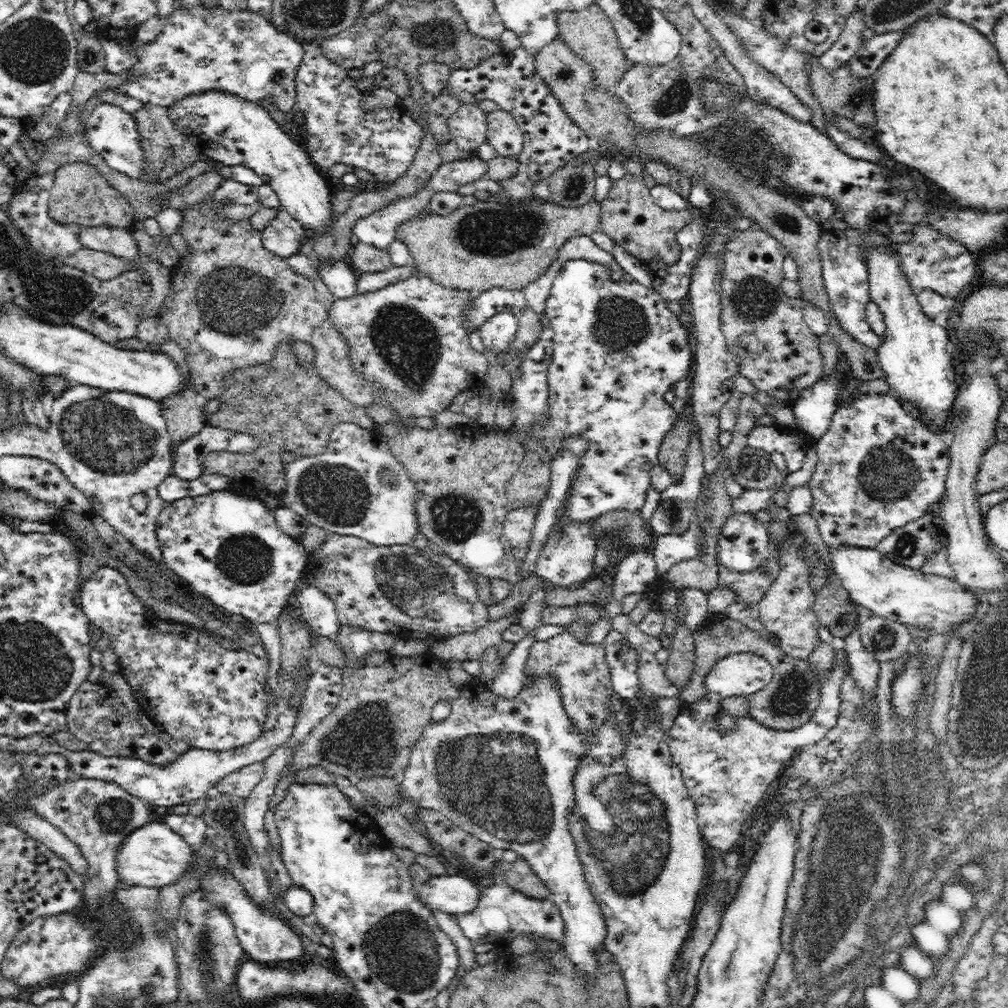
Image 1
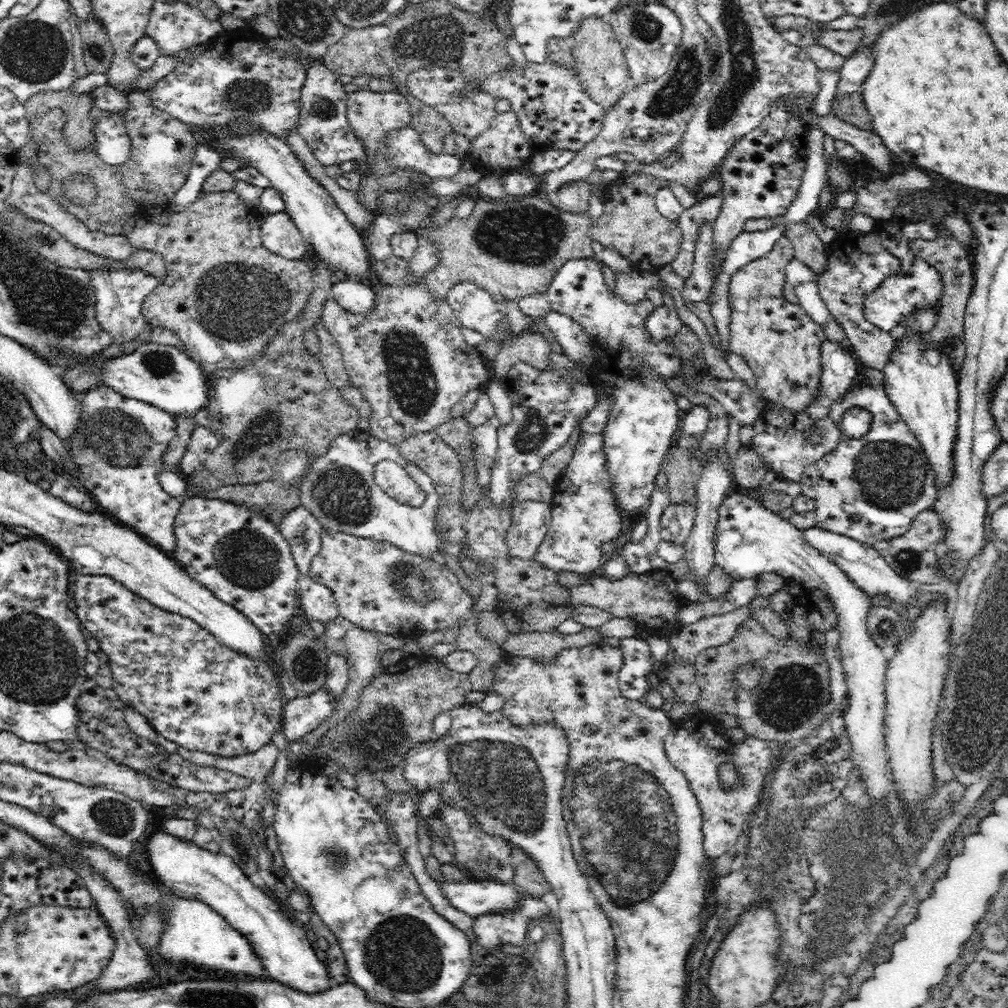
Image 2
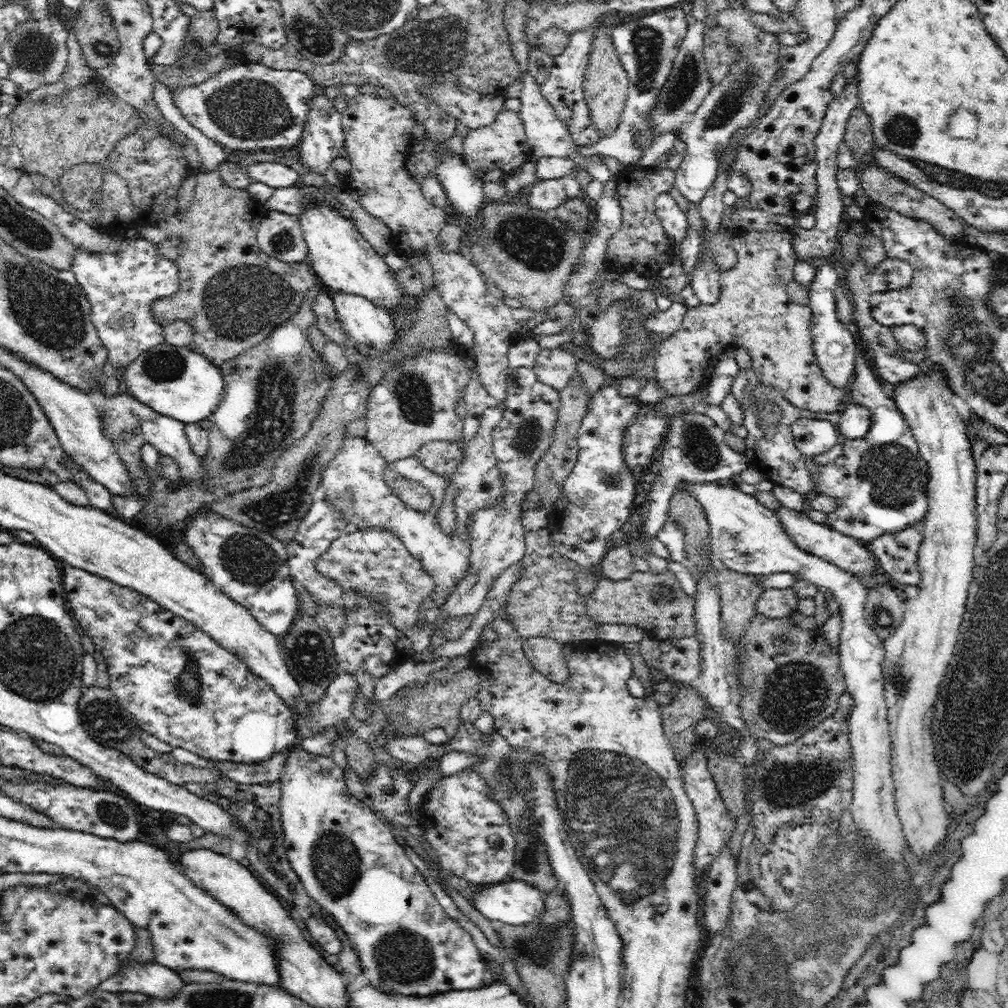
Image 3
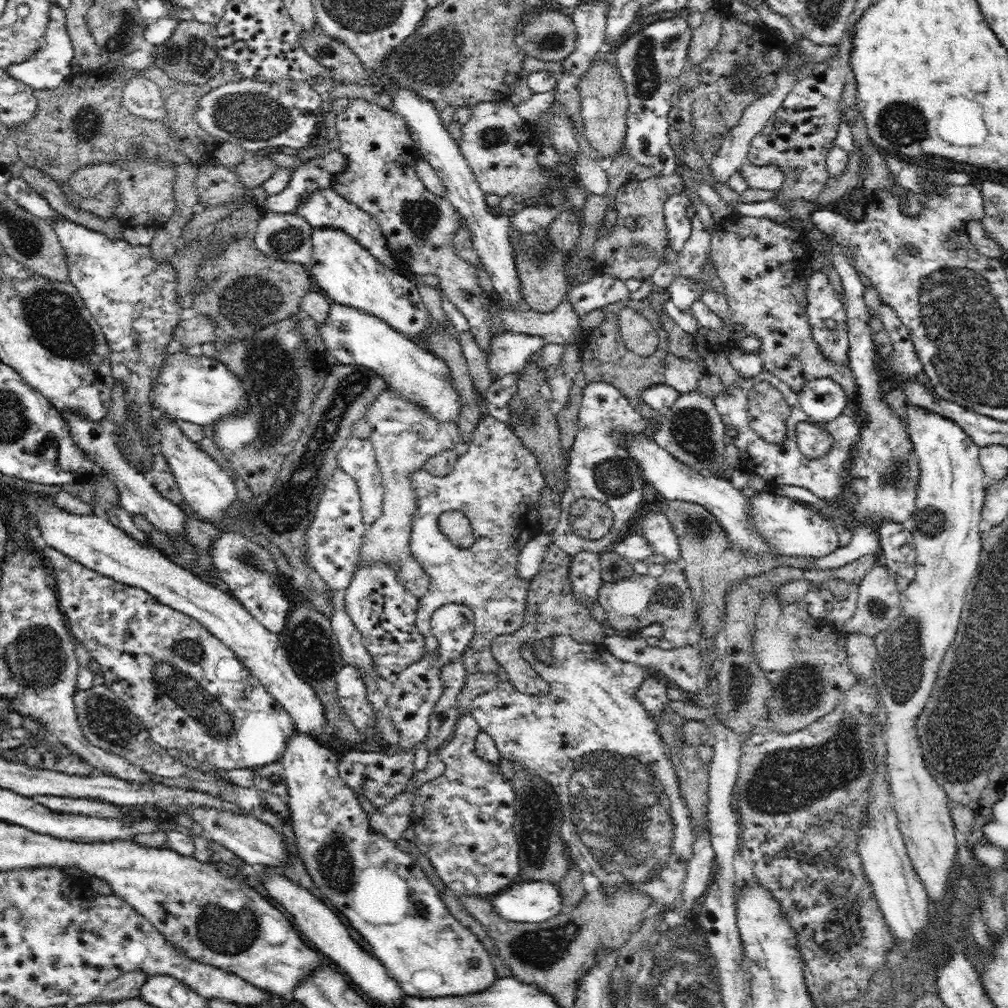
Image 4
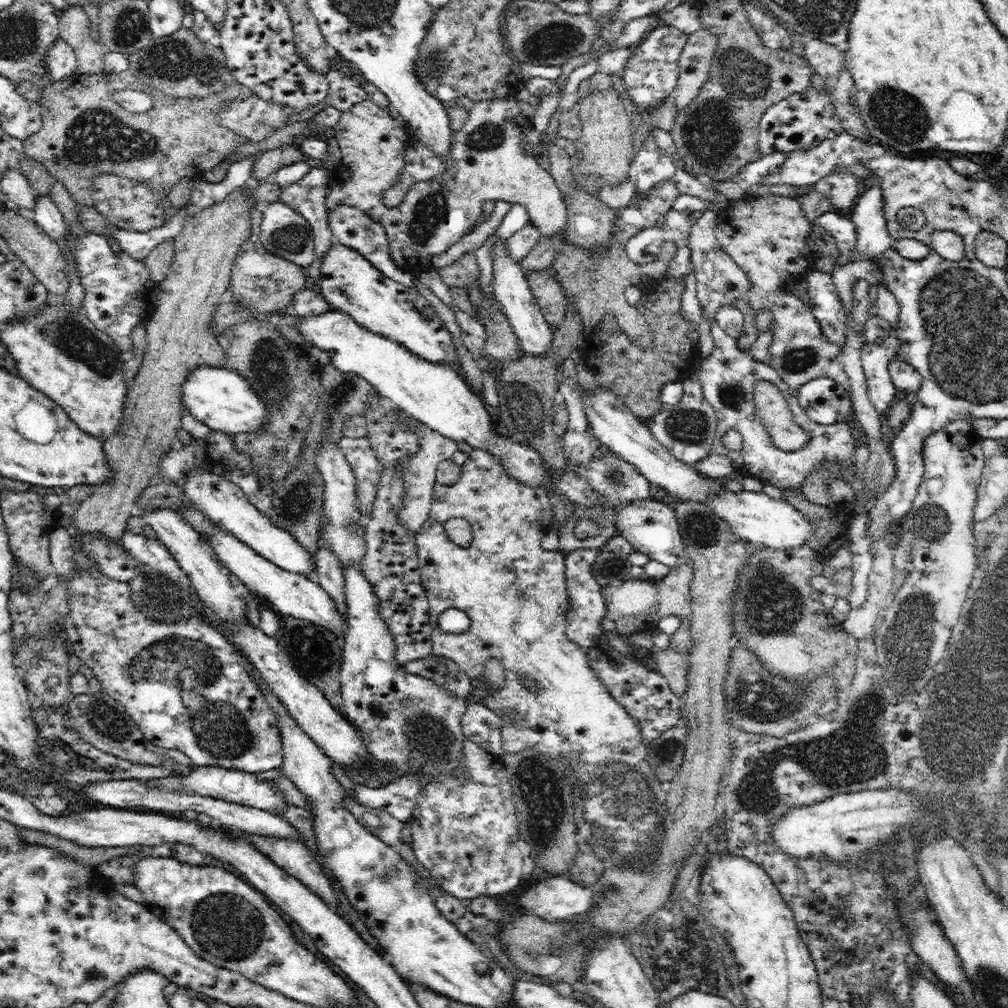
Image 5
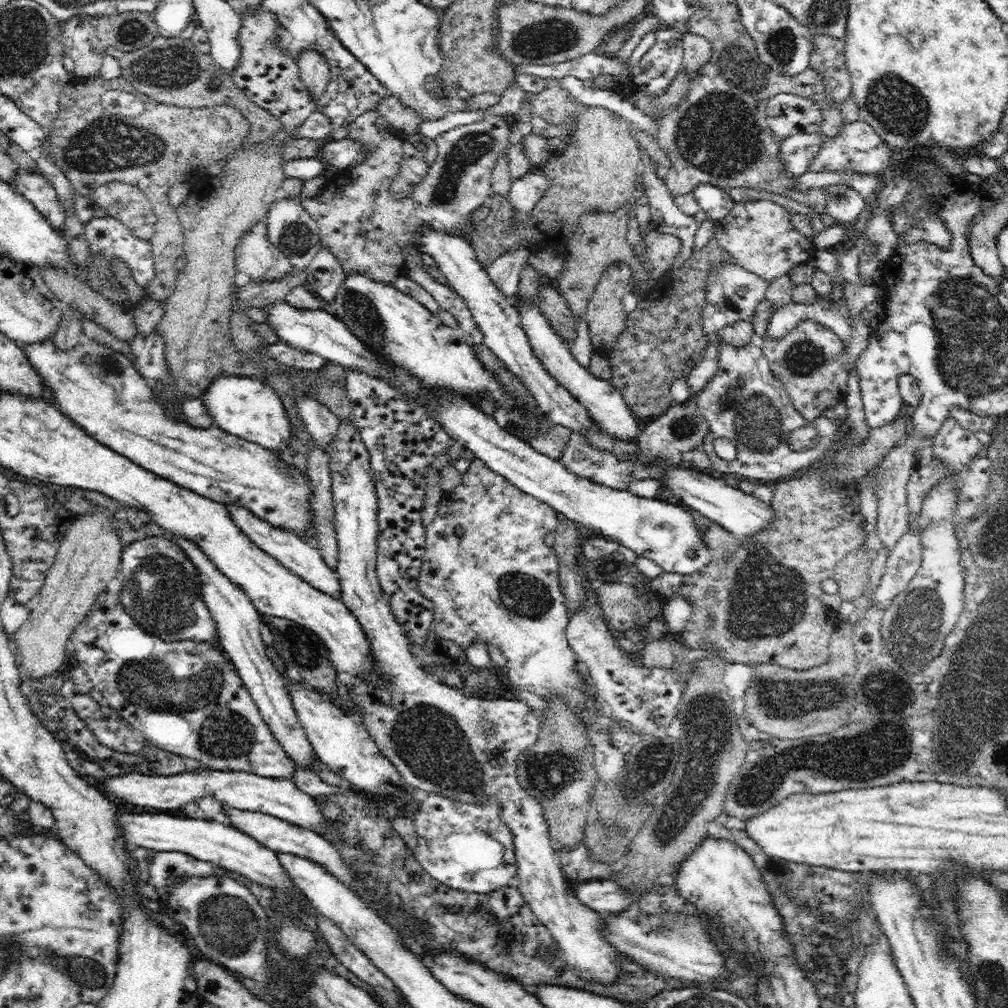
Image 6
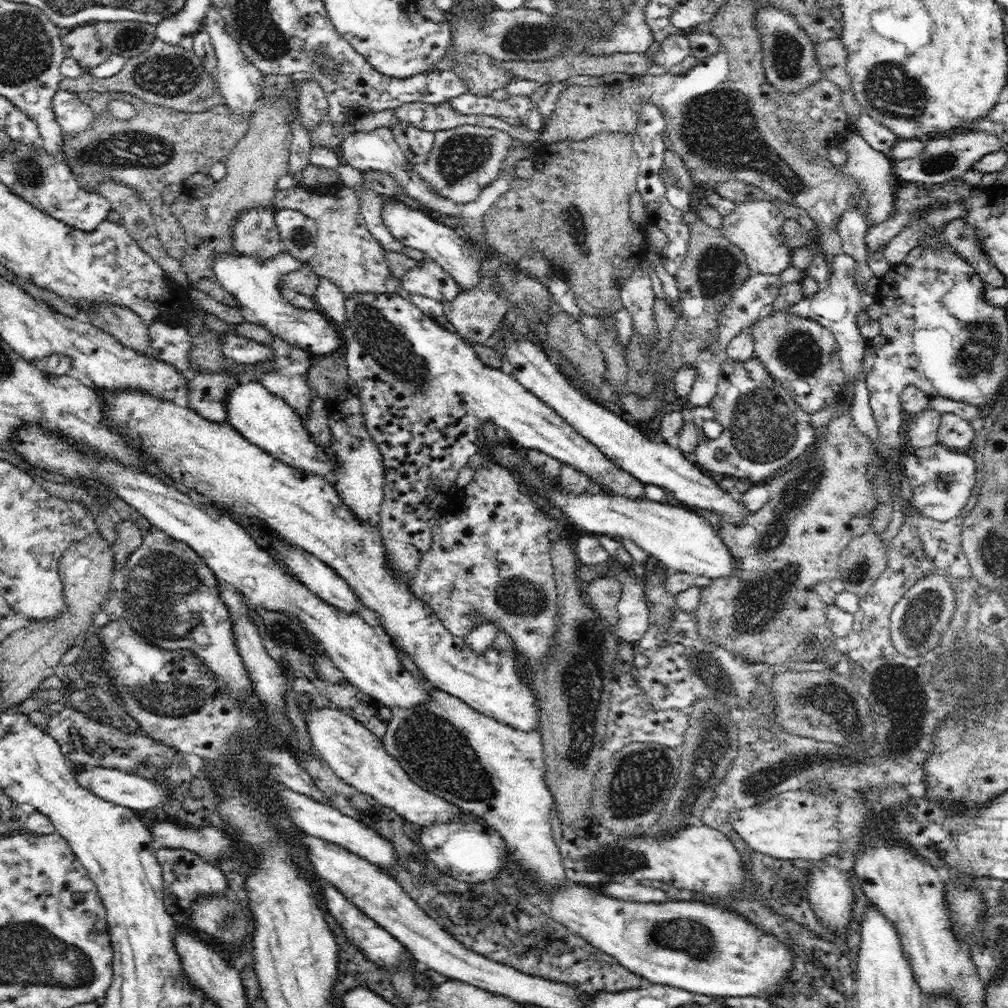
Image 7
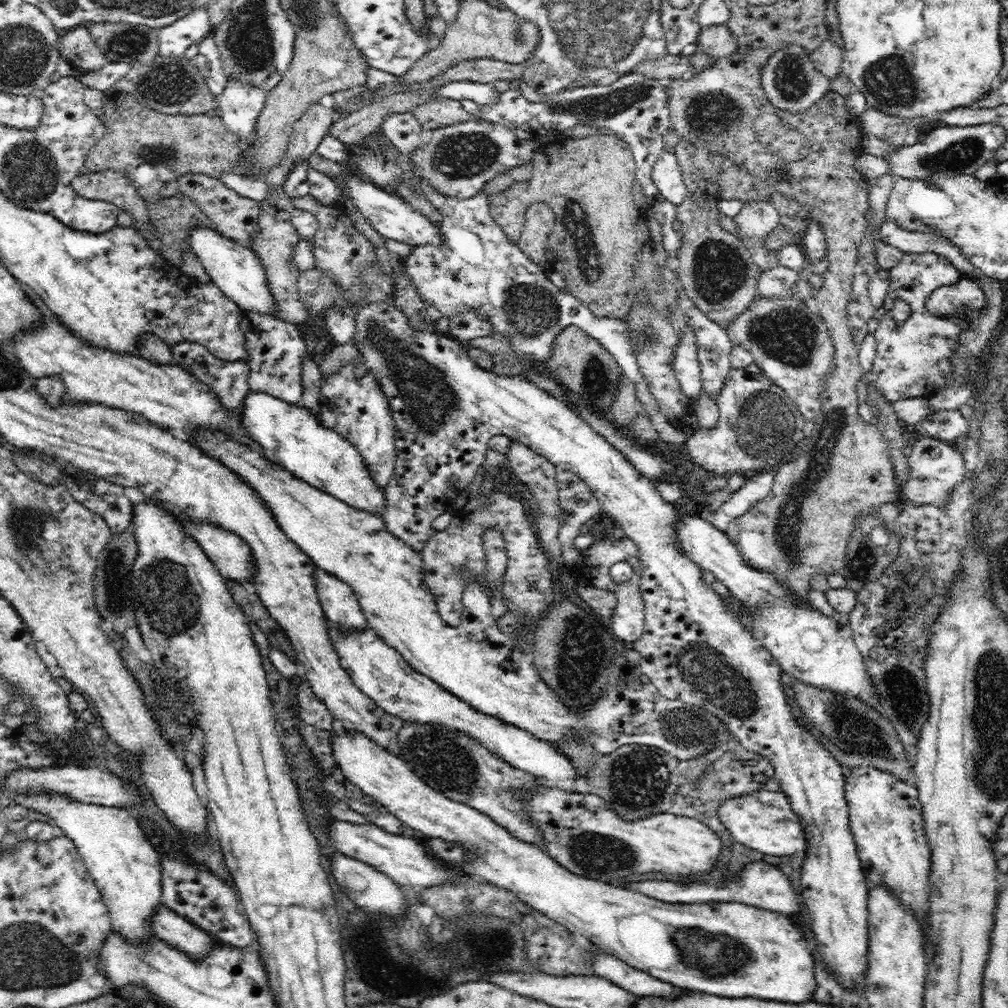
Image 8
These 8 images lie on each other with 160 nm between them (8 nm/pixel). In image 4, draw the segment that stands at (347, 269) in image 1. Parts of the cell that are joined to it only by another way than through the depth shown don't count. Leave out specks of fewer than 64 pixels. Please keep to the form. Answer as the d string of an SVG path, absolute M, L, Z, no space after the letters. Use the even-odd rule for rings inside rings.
M332 302L329 308L329 315L325 323L319 325L319 331L324 339L325 348L330 351L340 364L360 364L371 368L378 377L382 377L387 383L387 388L399 392L404 400L412 400L419 404L426 412L435 416L440 422L458 422L460 418L460 395L453 388L453 377L450 367L444 359L438 358L430 351L418 347L418 342L410 340L405 334L396 332L387 322L380 320L377 316L370 316L352 306Z

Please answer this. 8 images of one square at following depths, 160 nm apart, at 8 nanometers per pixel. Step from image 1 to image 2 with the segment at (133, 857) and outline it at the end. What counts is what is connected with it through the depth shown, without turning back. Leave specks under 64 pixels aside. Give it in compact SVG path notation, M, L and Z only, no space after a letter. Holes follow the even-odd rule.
M165 830L148 840L148 855L156 882L168 893L198 899L222 915L246 937L270 978L308 994L331 987L328 968L318 959L304 929L284 914L276 898L272 899L255 886L230 856L209 852L194 841L178 838Z

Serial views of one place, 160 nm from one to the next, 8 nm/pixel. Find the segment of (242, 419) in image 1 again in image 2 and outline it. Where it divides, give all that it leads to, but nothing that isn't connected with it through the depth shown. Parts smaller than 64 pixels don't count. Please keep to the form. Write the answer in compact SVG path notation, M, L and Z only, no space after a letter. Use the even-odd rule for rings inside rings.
M310 250L308 255L304 256L303 260L306 262L306 264L308 264L308 266L310 266L310 270L312 271L313 288L312 288L312 292L309 296L307 305L305 306L305 309L299 314L298 318L294 319L290 323L283 324L281 329L276 333L276 336L273 336L271 338L271 341L268 343L268 346L264 349L262 356L259 356L258 359L255 359L255 361L252 361L251 363L245 364L243 366L244 368L241 368L241 369L220 369L219 371L214 372L212 374L212 376L209 378L210 384L212 385L211 394L214 396L214 398L216 398L216 406L212 406L212 408L210 408L210 411L209 411L209 414L210 414L210 417L212 420L210 427L214 431L214 434L216 435L216 438L218 439L219 443L218 443L218 446L206 457L206 460L203 462L202 471L198 471L197 473L192 474L192 478L190 478L190 480L189 480L191 485L188 486L188 489L191 489L191 491L194 491L194 495L197 494L198 496L201 496L204 494L205 491L216 490L216 488L220 488L220 486L230 486L230 484L232 484L232 485L234 485L234 484L236 484L236 485L237 484L253 484L254 485L254 484L258 484L258 483L270 480L272 478L272 473L274 472L274 465L276 464L278 456L281 455L281 452L284 452L287 450L300 449L300 450L304 450L316 457L321 457L328 450L330 441L334 440L334 438L336 438L336 436L338 436L338 434L350 432L353 429L357 428L358 422L363 422L361 419L361 416L359 415L358 409L353 404L346 402L346 399L341 395L341 392L336 387L334 387L334 385L332 385L332 383L330 383L328 381L328 378L326 377L326 374L324 373L324 368L322 367L322 361L320 360L319 355L312 354L304 346L304 341L302 340L302 338L304 336L304 331L308 330L308 329L312 329L312 328L319 328L320 327L321 312L322 312L324 303L326 302L326 300L328 300L330 297L332 297L331 290L333 287L333 283L332 283L332 280L330 280L330 276L332 276L333 270L323 260L320 260L319 256L317 256L317 254L315 254L315 251L313 251L313 250ZM308 394L316 394L316 398L312 398L312 406L288 406L288 404L292 404L292 402L294 402L294 400L304 400L304 398L306 398L306 396L308 396Z

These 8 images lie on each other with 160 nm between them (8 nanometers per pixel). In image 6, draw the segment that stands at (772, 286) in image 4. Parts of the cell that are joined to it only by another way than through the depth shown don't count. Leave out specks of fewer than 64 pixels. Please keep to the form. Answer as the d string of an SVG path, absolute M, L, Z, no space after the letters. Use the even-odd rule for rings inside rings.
M770 200L735 202L728 216L715 220L715 238L720 246L728 252L732 263L736 263L748 272L754 272L770 282L779 276L788 275L794 266L808 263L816 251L812 240L800 235L800 232L794 229L791 216L788 210ZM800 320L784 338L768 342L763 348L772 375L784 384L792 404L806 422L819 417L816 405L818 392L827 390L838 396L847 391L848 372L836 362L836 356L844 348L843 340L831 328L815 320Z

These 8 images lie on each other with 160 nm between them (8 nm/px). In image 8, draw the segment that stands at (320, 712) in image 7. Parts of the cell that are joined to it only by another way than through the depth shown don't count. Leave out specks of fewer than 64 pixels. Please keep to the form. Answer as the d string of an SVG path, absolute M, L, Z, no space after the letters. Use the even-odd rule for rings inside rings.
M346 728L340 733L334 731L332 755L340 765L344 777L360 787L365 795L381 802L403 824L420 830L425 838L441 838L467 848L471 852L470 862L464 866L463 872L472 876L474 881L491 883L514 893L518 899L528 903L528 906L564 925L587 944L600 947L602 951L618 957L628 966L642 970L662 982L688 988L688 991L708 992L734 999L756 996L780 1002L812 1000L816 992L812 958L814 942L806 938L801 926L792 923L789 915L740 902L660 902L642 896L640 892L634 892L630 888L614 888L600 880L578 876L556 863L547 851L542 851L532 843L516 839L504 826L500 826L488 815L434 790L408 768L402 757L388 752L361 732L352 732Z

